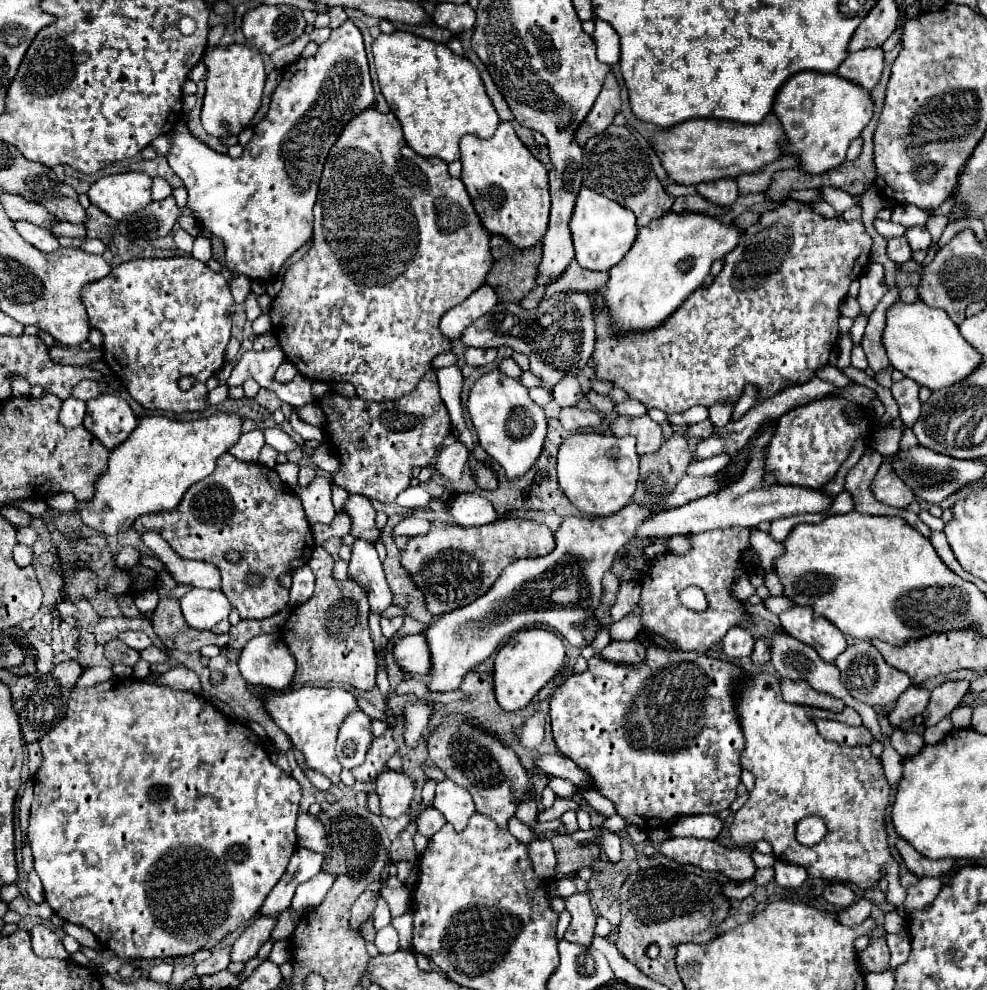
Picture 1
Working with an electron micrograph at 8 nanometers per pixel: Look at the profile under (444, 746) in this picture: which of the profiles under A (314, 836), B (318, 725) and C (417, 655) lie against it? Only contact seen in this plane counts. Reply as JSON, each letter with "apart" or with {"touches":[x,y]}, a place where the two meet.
{"A":"apart","B":"apart","C":"apart"}

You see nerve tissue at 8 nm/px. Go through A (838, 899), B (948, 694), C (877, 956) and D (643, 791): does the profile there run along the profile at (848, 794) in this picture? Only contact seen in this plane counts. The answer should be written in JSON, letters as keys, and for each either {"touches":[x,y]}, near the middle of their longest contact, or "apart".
{"A":{"touches":[839,882]},"B":"apart","C":"apart","D":{"touches":[741,722]}}

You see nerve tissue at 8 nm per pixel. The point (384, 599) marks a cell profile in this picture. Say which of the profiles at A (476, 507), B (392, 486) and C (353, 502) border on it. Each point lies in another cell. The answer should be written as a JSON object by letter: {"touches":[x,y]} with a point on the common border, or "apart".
{"A":"apart","B":"apart","C":{"touches":[364,540]}}

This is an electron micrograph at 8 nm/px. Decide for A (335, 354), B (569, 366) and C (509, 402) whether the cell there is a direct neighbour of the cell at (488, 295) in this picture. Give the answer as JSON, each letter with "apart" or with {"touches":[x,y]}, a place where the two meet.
{"A":{"touches":[453,307]},"B":{"touches":[477,318]},"C":"apart"}

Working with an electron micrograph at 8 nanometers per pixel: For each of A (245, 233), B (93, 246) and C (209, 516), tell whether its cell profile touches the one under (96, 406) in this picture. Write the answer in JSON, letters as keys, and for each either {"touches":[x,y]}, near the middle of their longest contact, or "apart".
{"A":"apart","B":"apart","C":"apart"}

